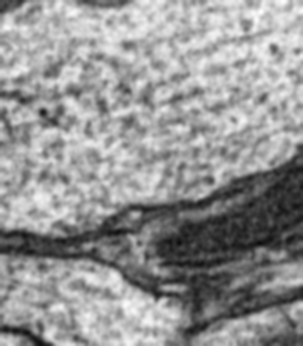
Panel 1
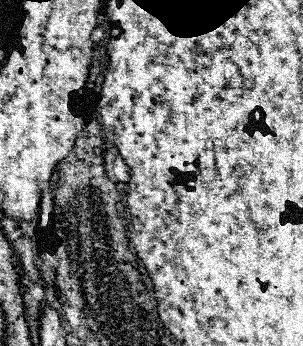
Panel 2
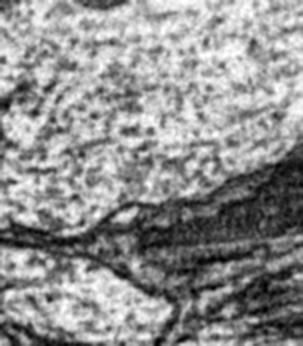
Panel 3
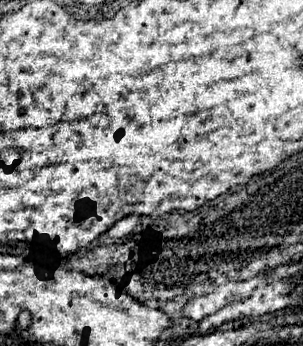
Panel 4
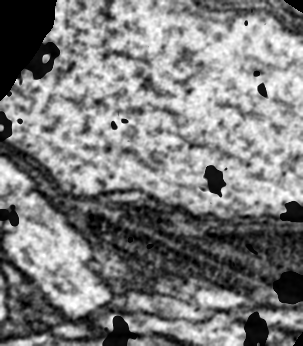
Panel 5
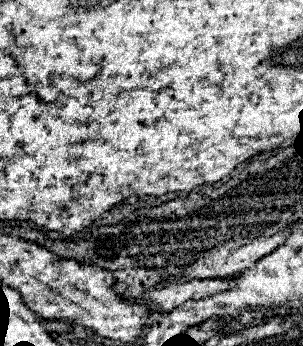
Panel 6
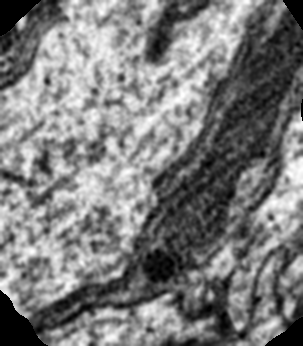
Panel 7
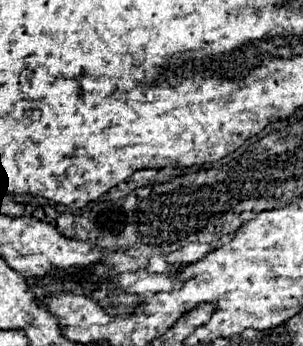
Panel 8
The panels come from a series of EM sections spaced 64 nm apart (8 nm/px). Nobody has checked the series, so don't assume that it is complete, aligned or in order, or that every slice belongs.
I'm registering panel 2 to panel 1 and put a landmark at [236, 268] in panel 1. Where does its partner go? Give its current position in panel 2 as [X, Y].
[62, 273]

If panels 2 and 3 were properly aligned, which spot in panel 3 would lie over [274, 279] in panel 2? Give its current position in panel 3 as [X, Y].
[233, 56]

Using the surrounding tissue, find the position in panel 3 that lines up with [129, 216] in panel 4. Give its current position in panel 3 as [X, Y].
[131, 202]

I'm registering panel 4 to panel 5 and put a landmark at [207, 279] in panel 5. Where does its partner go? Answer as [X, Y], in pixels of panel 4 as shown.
[231, 255]

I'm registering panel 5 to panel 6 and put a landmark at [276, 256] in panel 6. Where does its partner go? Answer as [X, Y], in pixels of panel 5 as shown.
[239, 311]

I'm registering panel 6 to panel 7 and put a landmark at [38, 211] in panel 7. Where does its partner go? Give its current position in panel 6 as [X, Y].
[36, 131]

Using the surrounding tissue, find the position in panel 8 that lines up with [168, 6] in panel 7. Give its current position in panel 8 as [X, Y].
[272, 37]

